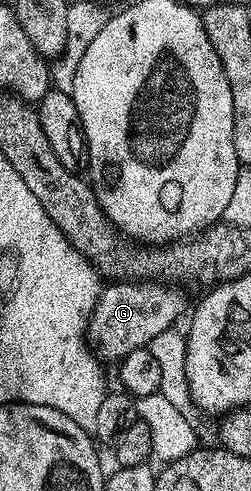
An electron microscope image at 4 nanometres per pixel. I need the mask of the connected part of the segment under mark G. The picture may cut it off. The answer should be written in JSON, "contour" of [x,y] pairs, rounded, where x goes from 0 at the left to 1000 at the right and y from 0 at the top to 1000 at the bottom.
{"contour":[[[450,570],[406,589],[371,629],[351,678],[382,719],[406,731],[478,733],[506,725],[506,717],[590,707],[633,676],[705,656],[701,648],[737,631],[737,599],[713,585],[669,582],[649,572]]]}

